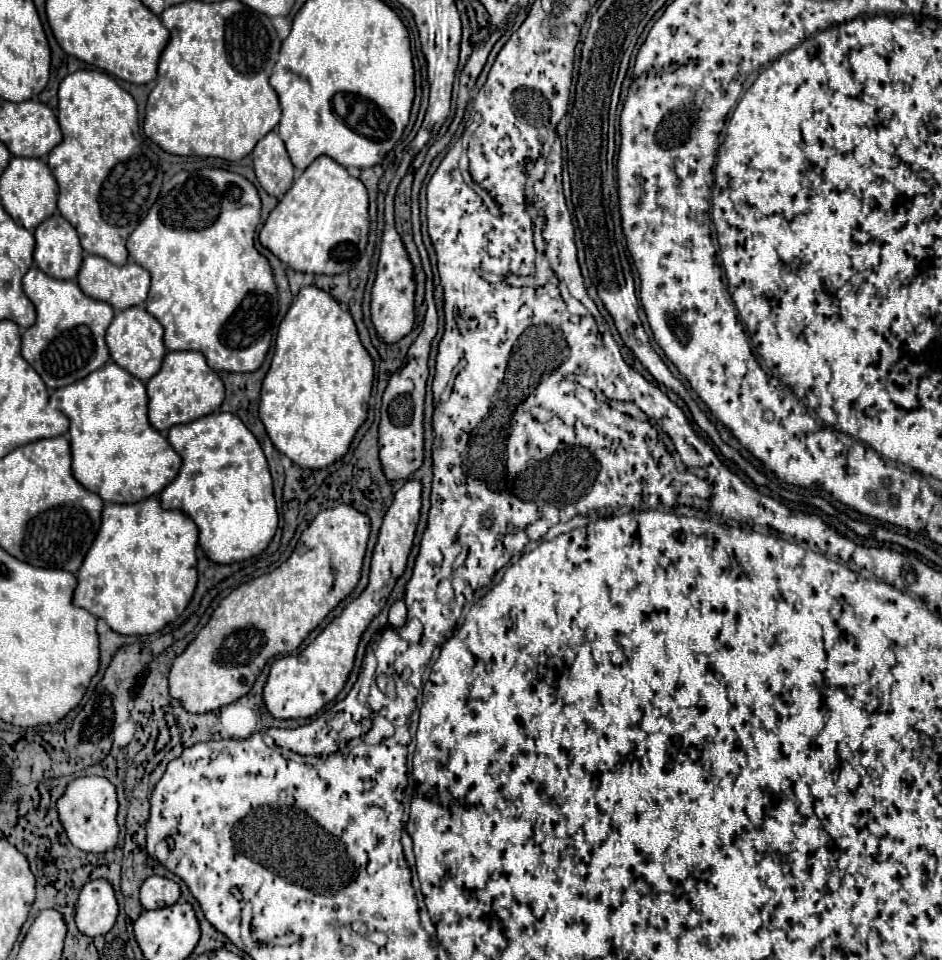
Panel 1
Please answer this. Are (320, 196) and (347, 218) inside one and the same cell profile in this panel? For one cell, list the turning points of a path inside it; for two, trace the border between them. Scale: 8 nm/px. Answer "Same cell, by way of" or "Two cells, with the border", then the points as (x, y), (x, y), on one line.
Same cell, by way of (329, 217)

